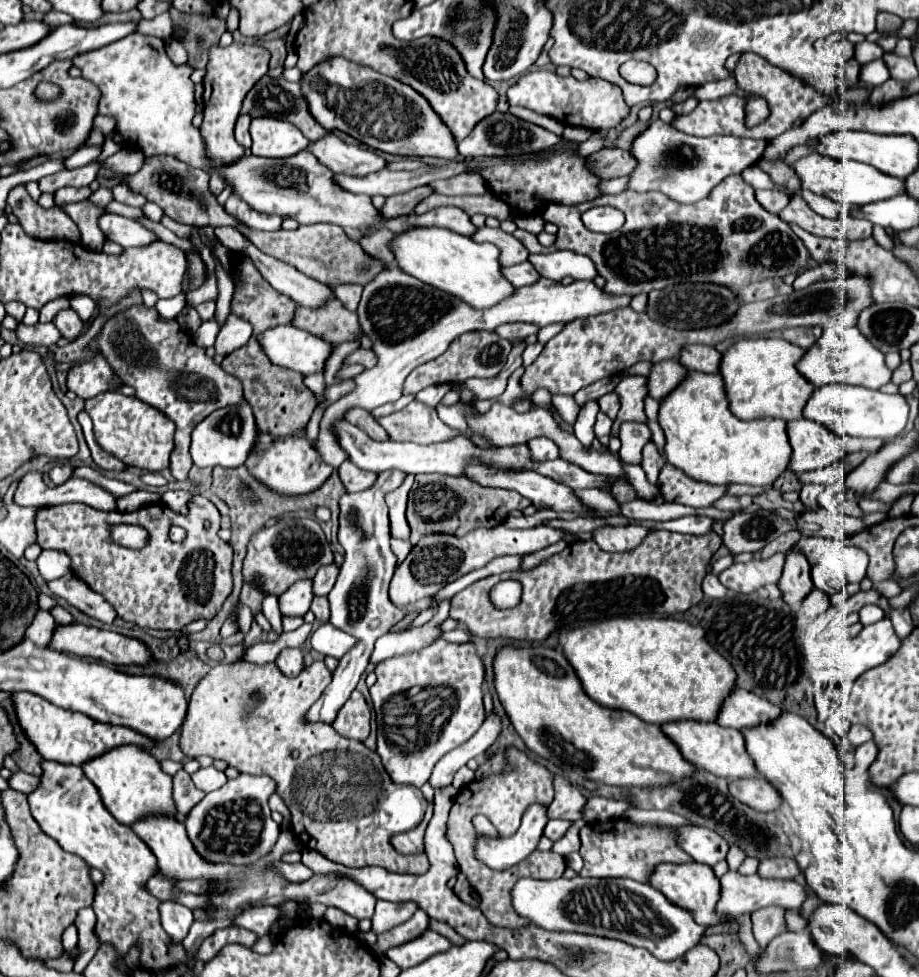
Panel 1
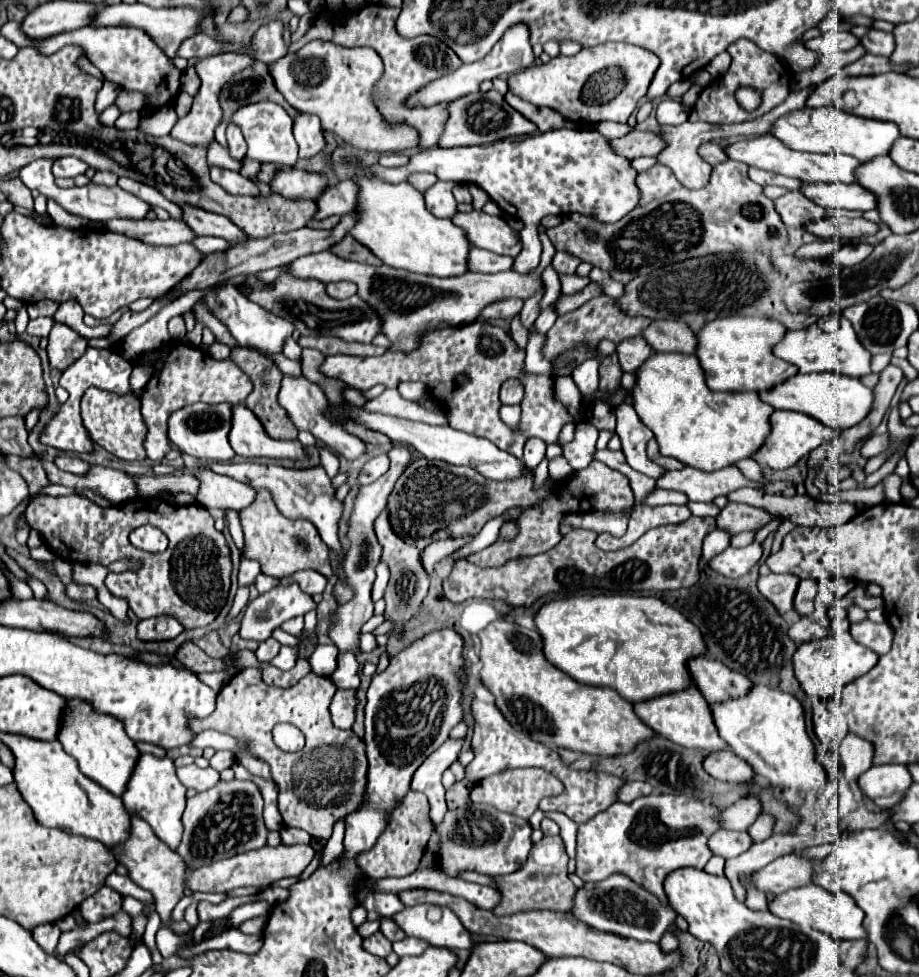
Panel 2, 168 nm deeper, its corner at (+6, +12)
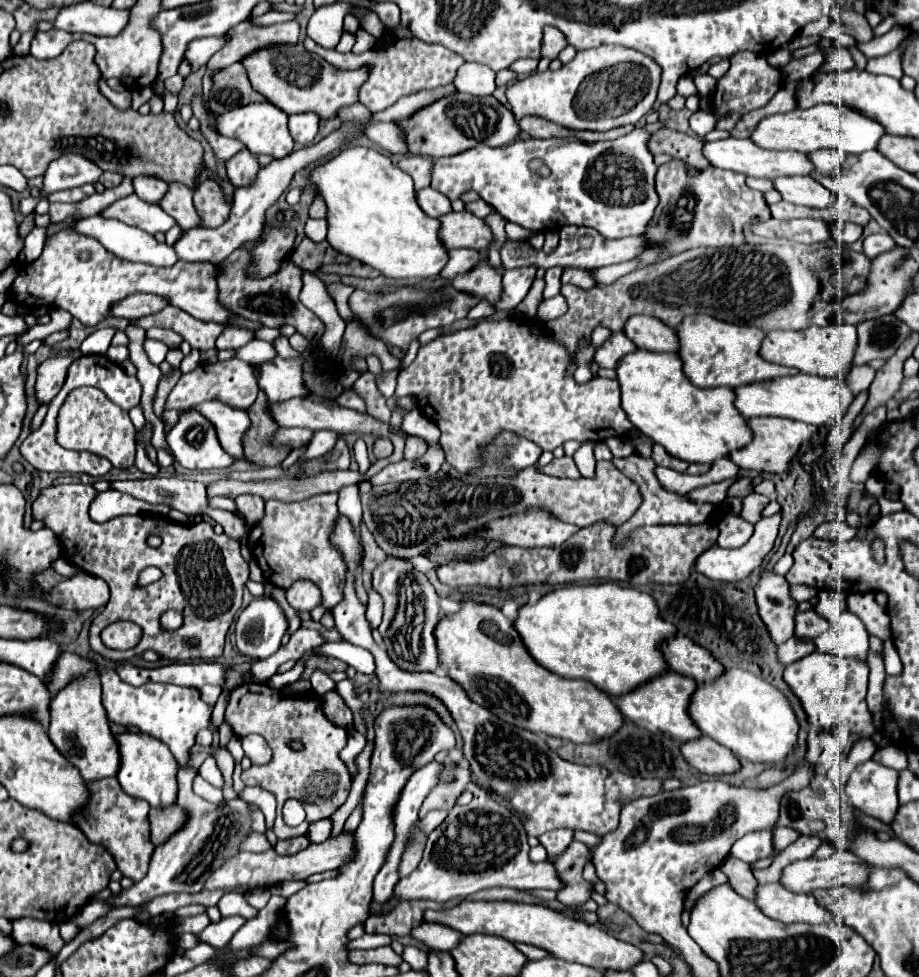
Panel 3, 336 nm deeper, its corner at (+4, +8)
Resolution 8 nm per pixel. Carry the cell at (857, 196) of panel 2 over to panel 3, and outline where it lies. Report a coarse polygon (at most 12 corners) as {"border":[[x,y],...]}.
{"border":[[810,176],[772,180],[782,200],[828,208],[836,198]]}

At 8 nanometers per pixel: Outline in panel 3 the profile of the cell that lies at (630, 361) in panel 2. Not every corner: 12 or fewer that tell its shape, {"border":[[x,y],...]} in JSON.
{"border":[[612,332],[596,348],[594,362],[602,368],[614,368],[634,344]]}

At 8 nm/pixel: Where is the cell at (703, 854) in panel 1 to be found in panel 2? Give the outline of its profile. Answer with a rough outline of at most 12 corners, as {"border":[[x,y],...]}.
{"border":[[718,830],[708,840],[712,854],[722,858],[746,852],[746,832]]}

